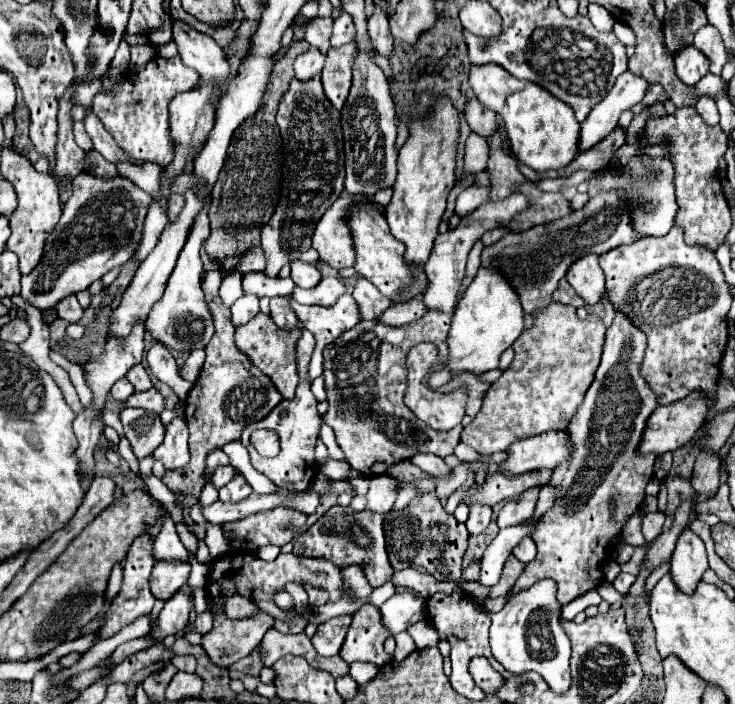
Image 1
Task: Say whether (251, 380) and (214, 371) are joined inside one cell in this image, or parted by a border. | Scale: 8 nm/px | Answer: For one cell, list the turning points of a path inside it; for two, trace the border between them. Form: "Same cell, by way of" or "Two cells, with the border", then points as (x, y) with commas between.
Same cell, by way of (233, 379)

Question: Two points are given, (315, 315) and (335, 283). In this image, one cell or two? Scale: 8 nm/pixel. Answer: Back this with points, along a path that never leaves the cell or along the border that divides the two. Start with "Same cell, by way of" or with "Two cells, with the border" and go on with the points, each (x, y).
Two cells, with the border (291, 299), (294, 299), (296, 302), (298, 302), (298, 304), (330, 307), (336, 304), (336, 302), (340, 299), (341, 295), (347, 293)

